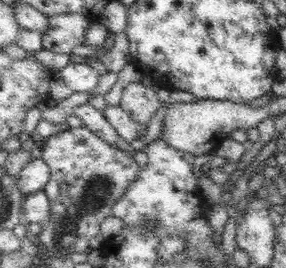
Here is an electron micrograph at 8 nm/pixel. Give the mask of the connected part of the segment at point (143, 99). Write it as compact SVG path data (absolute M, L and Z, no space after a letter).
M139 81L131 82L123 89L119 106L128 113L132 122L142 124L146 130L161 104L154 87L144 86Z

